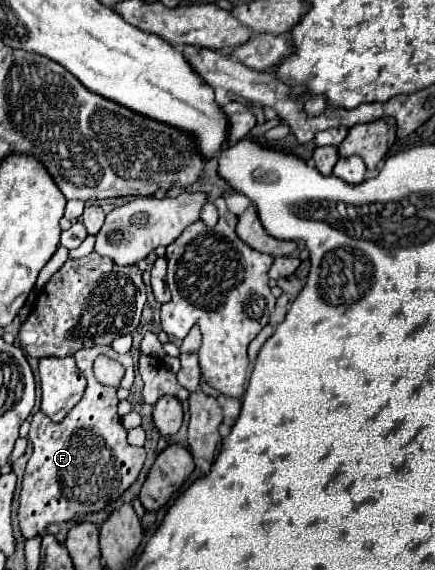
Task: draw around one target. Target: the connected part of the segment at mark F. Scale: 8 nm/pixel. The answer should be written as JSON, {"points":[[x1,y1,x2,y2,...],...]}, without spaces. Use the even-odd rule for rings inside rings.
{"points":[[111,345,79,349,73,357,77,367,87,379,83,399,69,411,61,423,53,423,47,415,37,411,31,419,29,439,33,443,33,455,19,491,19,527,25,539,37,537,47,525,71,521,73,517,97,513,109,503,117,501,139,477,145,463,145,449,131,447,127,443,127,429,117,415,117,387,101,385,93,375,93,361,99,355,107,355,125,367,121,387,133,383,133,359,129,353,119,355]]}

